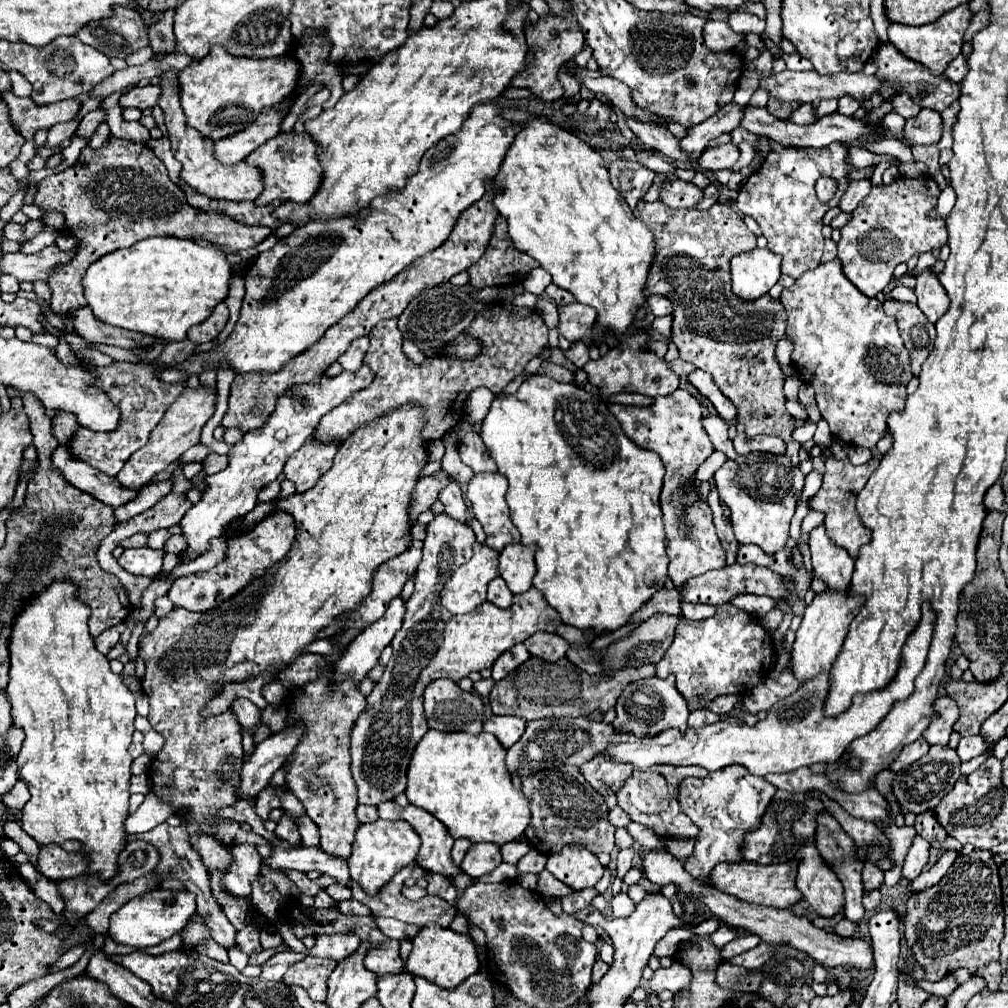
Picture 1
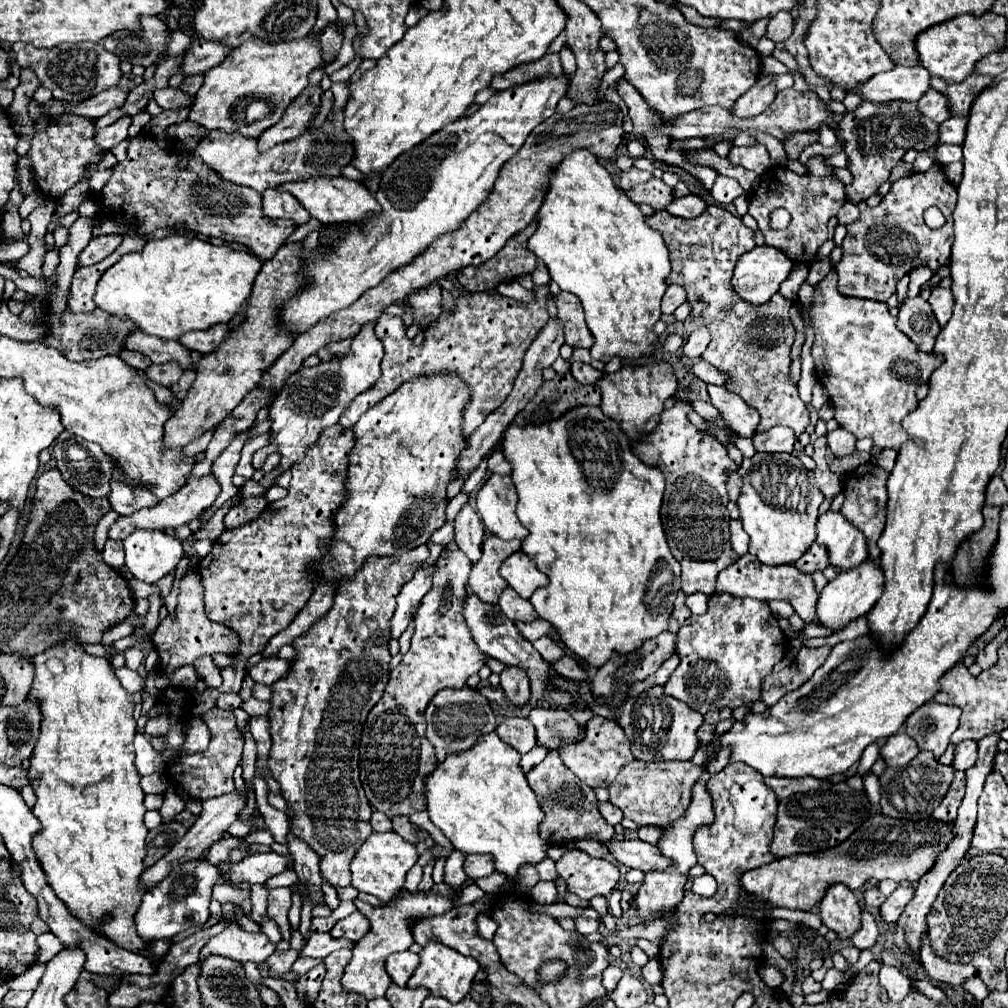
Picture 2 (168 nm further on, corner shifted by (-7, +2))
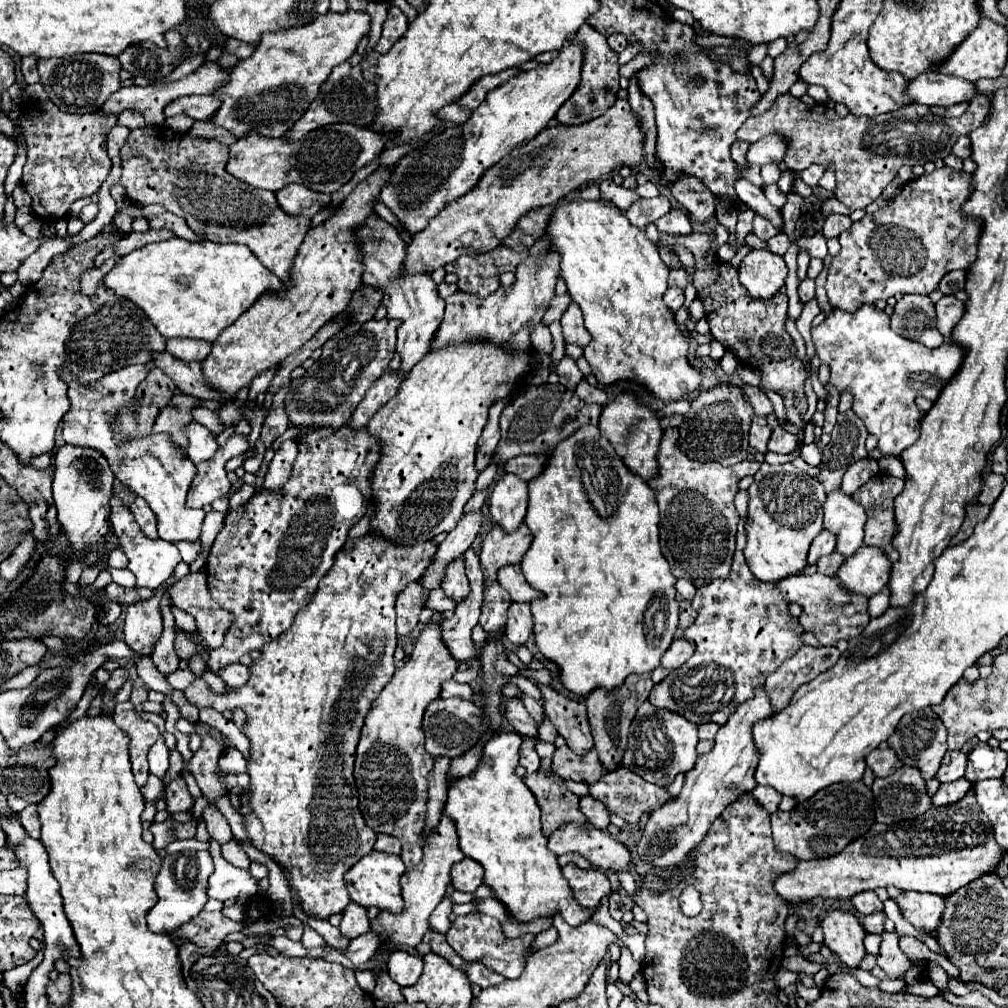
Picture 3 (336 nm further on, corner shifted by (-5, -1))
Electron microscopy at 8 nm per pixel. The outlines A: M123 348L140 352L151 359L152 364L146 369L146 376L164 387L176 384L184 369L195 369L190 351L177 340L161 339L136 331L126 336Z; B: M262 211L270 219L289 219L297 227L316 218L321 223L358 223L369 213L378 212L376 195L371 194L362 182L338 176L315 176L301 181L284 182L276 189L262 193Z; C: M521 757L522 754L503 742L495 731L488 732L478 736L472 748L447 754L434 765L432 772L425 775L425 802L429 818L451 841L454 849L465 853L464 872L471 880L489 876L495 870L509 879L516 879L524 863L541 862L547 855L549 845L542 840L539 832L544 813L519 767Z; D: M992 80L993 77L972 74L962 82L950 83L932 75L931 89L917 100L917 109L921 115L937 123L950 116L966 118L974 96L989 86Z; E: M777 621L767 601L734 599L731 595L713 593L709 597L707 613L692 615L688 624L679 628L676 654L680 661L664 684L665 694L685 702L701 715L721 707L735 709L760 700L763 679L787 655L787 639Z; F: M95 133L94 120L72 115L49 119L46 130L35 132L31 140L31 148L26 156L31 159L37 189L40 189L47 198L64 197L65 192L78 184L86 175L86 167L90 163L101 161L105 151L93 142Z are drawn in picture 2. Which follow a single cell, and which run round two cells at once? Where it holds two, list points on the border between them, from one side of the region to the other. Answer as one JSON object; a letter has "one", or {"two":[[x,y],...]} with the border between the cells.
{"A":{"two":[[152,363],[174,359],[184,368]]},"B":{"two":[[275,189],[288,191],[312,217]]},"C":{"two":[[466,855],[477,852],[488,853],[494,860],[495,869]]},"D":{"two":[[931,88],[936,89],[945,98],[950,115]]},"E":"one","F":"one"}

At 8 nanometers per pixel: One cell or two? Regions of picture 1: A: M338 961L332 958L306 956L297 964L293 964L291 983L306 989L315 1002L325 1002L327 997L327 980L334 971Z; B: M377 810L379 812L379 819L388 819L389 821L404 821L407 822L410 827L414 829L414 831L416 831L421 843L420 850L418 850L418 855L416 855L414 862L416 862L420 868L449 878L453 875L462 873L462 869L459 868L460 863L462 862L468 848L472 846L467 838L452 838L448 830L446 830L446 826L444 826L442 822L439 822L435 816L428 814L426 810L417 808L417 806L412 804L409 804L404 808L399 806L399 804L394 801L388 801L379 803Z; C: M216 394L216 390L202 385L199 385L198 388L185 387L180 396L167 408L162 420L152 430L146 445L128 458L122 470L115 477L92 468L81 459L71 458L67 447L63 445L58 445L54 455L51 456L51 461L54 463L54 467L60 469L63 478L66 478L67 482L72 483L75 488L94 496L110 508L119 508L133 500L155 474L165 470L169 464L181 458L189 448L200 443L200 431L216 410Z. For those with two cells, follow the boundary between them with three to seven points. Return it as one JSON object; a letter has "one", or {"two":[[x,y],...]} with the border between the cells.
{"A":"one","B":{"two":[[455,839],[451,847],[450,857],[451,861],[458,867]]},"C":{"two":[[114,477],[126,487],[140,489]]}}

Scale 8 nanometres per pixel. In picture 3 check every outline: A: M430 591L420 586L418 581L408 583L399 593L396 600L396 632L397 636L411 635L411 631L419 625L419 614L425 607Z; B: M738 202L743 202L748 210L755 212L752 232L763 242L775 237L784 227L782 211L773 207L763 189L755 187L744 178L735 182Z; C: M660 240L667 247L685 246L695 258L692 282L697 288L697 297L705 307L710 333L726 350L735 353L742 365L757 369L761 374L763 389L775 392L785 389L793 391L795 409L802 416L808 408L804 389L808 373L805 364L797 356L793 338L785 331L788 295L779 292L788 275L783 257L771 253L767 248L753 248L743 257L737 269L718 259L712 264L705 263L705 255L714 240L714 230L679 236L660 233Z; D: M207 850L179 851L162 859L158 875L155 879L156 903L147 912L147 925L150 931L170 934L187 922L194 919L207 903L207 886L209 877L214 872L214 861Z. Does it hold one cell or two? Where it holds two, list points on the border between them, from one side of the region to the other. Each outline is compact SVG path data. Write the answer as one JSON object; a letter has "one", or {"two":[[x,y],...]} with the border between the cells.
{"A":"one","B":{"two":[[756,214],[760,214],[772,226],[780,230]]},"C":{"two":[[738,269],[738,281],[754,298],[766,298],[778,292]]},"D":"one"}

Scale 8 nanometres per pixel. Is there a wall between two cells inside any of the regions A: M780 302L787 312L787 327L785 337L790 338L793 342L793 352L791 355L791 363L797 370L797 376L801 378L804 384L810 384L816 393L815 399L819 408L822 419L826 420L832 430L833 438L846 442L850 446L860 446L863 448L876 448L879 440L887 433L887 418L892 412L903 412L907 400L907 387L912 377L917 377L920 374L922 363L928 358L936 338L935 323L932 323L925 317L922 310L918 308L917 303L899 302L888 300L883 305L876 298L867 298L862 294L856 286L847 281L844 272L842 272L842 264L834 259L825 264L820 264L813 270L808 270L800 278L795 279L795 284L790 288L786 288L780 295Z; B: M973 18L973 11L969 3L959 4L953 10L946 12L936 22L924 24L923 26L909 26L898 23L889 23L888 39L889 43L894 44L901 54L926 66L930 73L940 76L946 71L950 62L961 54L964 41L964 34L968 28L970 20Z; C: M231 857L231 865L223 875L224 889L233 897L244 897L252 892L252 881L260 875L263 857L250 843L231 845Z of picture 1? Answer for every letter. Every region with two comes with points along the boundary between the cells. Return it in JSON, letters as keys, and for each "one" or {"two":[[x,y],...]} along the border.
{"A":{"two":[[883,305],[882,307],[894,317],[903,345],[909,354],[913,376]]},"B":"one","C":"one"}

